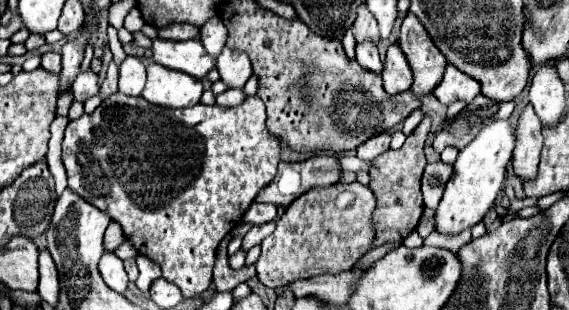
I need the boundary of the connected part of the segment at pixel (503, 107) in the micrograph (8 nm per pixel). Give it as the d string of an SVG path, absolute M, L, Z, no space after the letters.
M476 96L452 122L444 120L440 132L436 132L432 148L434 152L442 152L446 146L462 150L482 128L492 120L510 118L514 110L514 102L492 102L486 96Z

